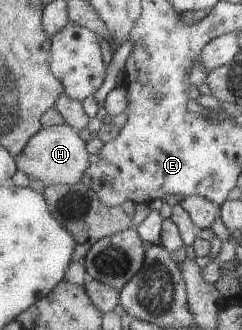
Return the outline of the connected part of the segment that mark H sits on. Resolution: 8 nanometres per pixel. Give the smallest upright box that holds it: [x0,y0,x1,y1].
[16,125,91,187]

